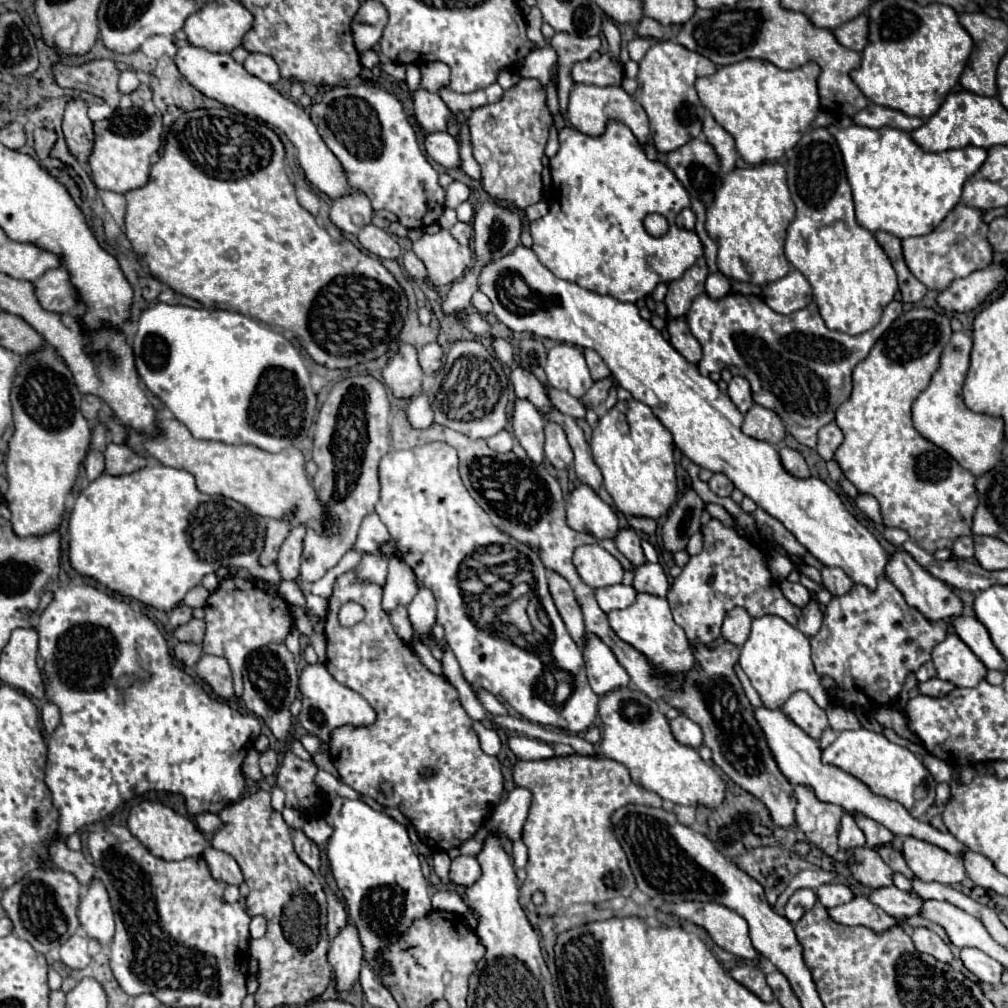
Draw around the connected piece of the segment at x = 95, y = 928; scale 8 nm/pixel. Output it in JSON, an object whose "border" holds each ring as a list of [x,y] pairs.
{"border":[[[92,880],[88,894],[80,900],[78,918],[86,934],[100,944],[110,944],[114,938],[114,912],[106,894],[106,888],[100,880]]]}

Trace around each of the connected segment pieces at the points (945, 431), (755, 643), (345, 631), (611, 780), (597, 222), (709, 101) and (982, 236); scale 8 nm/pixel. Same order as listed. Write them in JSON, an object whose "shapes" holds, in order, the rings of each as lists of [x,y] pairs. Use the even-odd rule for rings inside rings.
{"shapes":[[[[964,330],[952,332],[950,342],[942,348],[940,366],[934,372],[928,388],[912,404],[912,422],[922,438],[946,450],[962,468],[970,470],[974,476],[982,476],[1000,460],[1000,450],[1004,446],[1004,422],[1000,418],[976,414],[962,402],[962,386],[970,366],[970,350],[972,336]]],[[[762,616],[752,622],[750,636],[740,650],[740,666],[748,674],[752,686],[760,694],[762,704],[766,708],[782,708],[782,704],[798,690],[808,692],[820,708],[830,706],[830,696],[822,688],[820,676],[816,674],[810,658],[808,638],[796,626],[790,626],[780,616]]],[[[346,572],[336,580],[334,592],[328,602],[330,608],[324,626],[328,638],[326,668],[336,682],[340,682],[346,688],[354,688],[354,692],[362,694],[378,714],[376,722],[370,728],[342,726],[332,732],[330,740],[332,764],[340,772],[342,782],[352,786],[356,792],[376,800],[382,806],[398,808],[408,818],[408,822],[418,830],[418,836],[422,838],[422,842],[426,842],[430,850],[448,852],[450,848],[458,848],[464,840],[476,834],[476,830],[484,824],[488,812],[500,800],[502,772],[498,758],[482,752],[478,734],[472,728],[472,720],[460,704],[458,690],[448,682],[446,676],[438,676],[430,672],[426,666],[422,666],[420,660],[414,656],[412,648],[398,638],[394,628],[390,626],[388,614],[380,606],[382,586],[356,582],[354,572]],[[346,602],[358,602],[366,610],[364,620],[350,628],[344,628],[338,622],[338,612]],[[426,768],[436,768],[438,774],[432,778],[424,778]],[[380,782],[394,784],[394,794],[390,798],[380,792]]],[[[554,756],[548,760],[516,760],[512,766],[514,782],[516,786],[528,788],[532,792],[532,804],[528,810],[528,818],[524,822],[522,830],[522,842],[528,848],[528,864],[526,864],[526,880],[520,888],[522,898],[526,902],[526,908],[530,912],[536,912],[540,916],[552,916],[552,914],[564,914],[572,904],[584,904],[584,902],[604,902],[618,896],[628,898],[630,892],[636,888],[630,864],[626,860],[626,854],[616,840],[614,826],[610,822],[614,810],[626,806],[626,804],[642,804],[642,806],[664,806],[664,800],[660,800],[658,794],[644,790],[636,786],[630,780],[628,768],[614,762],[614,760],[600,760],[594,756]],[[540,890],[544,892],[544,904],[534,906],[532,894]]],[[[610,122],[602,136],[586,136],[572,126],[560,130],[560,150],[550,158],[552,186],[548,190],[550,212],[530,224],[530,234],[534,238],[534,254],[538,260],[558,278],[580,284],[582,288],[594,290],[598,294],[610,294],[622,302],[636,302],[646,298],[658,282],[670,282],[680,278],[704,252],[702,242],[694,230],[682,230],[676,226],[676,214],[690,206],[690,196],[686,188],[678,182],[672,170],[658,162],[648,160],[642,146],[636,142],[634,134],[618,122]],[[658,212],[668,220],[668,232],[660,238],[650,236],[644,230],[644,216]]],[[[742,60],[720,66],[712,76],[698,78],[696,92],[714,120],[734,136],[742,160],[762,164],[784,156],[810,130],[820,110],[818,76],[820,66],[816,62],[796,70],[780,70],[766,60]]],[[[966,204],[954,206],[954,210],[944,218],[944,222],[934,228],[926,236],[904,238],[904,260],[910,272],[928,288],[928,290],[944,290],[952,280],[964,278],[970,272],[984,268],[992,262],[992,248],[988,244],[988,224],[984,222],[984,212],[978,208],[970,208]]]]}

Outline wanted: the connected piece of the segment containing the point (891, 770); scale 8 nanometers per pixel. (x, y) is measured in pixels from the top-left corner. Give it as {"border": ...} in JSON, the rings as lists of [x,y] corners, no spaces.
{"border":[[[858,728],[840,732],[838,738],[822,752],[824,764],[834,764],[844,772],[862,780],[874,794],[886,796],[890,800],[900,802],[914,818],[922,818],[926,810],[934,804],[936,798],[936,782],[932,774],[924,768],[924,764],[904,746],[892,744],[882,734]]]}

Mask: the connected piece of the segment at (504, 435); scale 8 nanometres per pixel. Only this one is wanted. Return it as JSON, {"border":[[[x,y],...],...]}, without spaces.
{"border":[[[506,430],[498,432],[496,436],[492,436],[492,438],[488,440],[488,446],[490,446],[492,450],[496,450],[496,452],[510,452],[510,450],[512,450],[512,444],[514,444],[514,438],[512,438]]]}

